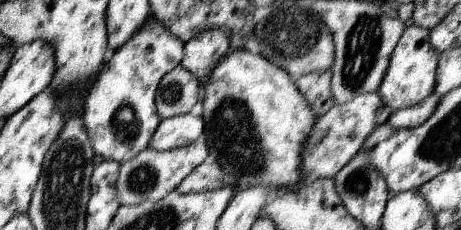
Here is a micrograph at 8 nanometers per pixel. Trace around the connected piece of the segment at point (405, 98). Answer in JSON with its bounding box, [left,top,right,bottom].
[377,24,438,112]

